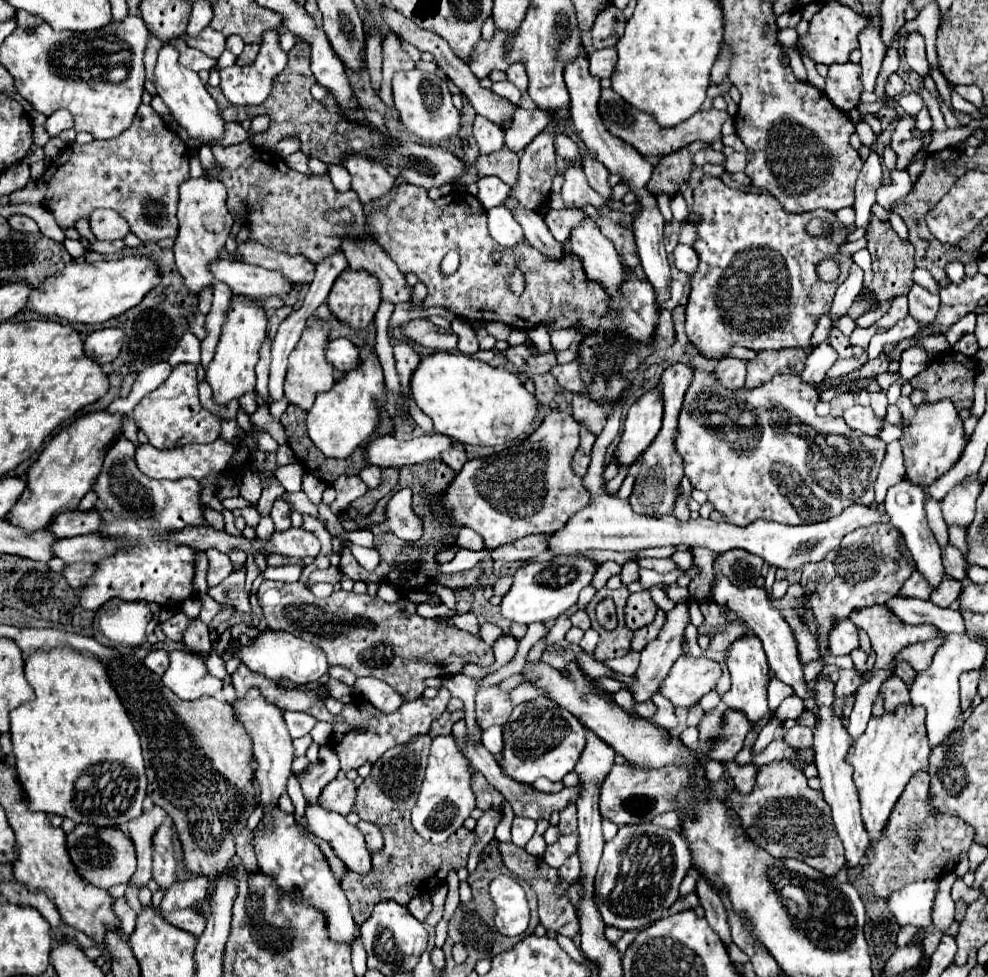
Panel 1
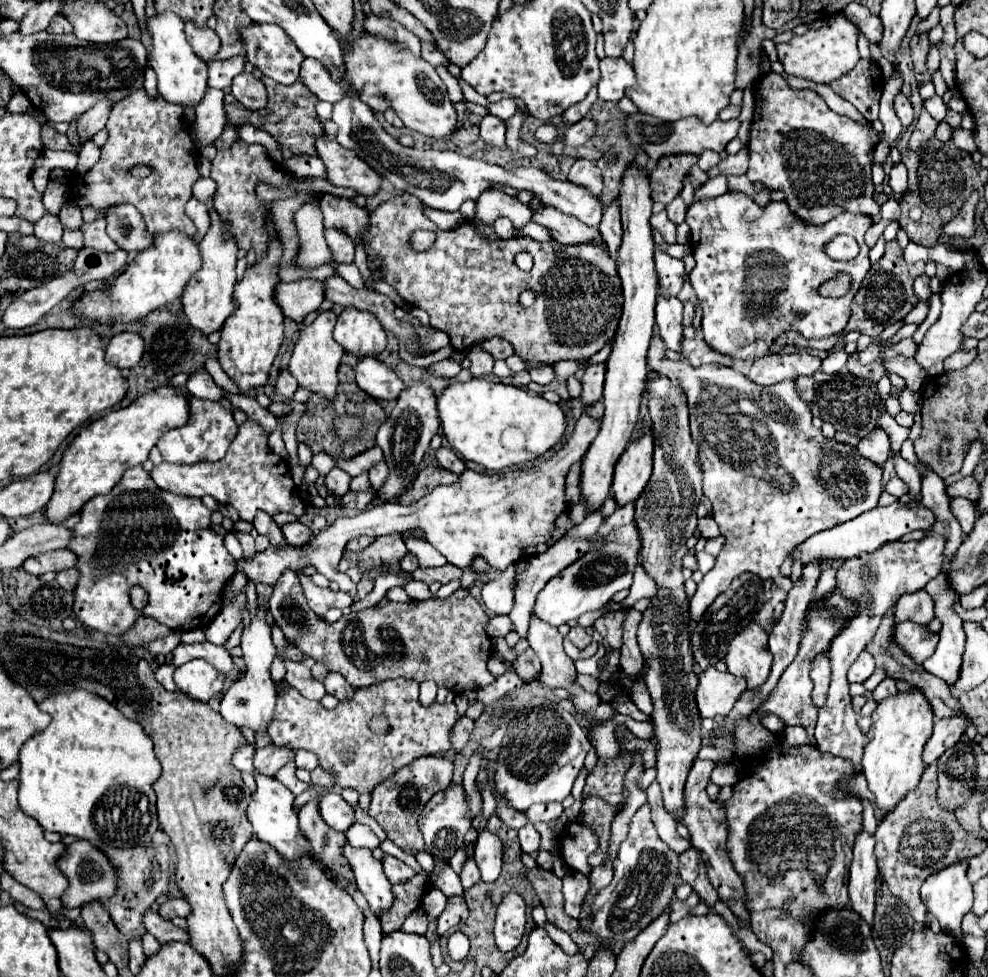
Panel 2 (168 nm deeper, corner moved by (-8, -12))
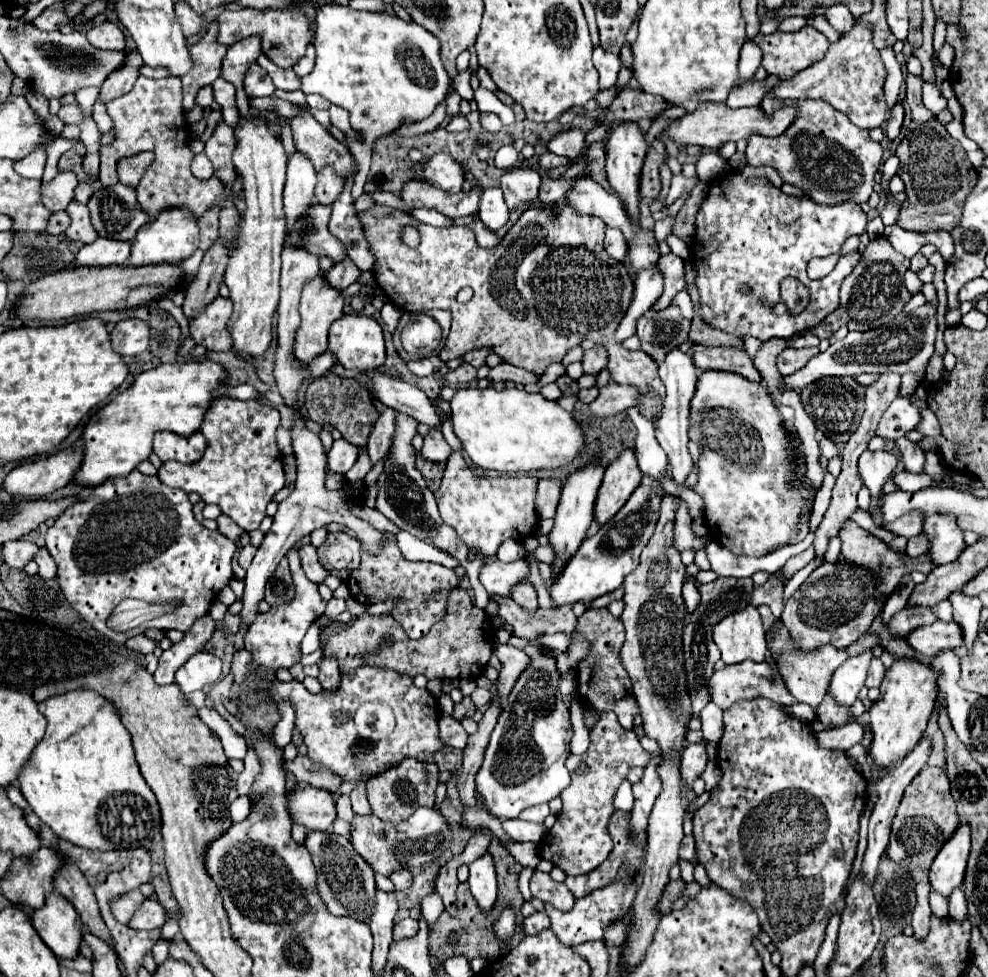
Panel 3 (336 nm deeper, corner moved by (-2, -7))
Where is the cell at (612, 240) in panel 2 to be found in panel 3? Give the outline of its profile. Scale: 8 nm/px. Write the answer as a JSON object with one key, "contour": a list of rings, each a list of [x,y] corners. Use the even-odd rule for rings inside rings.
{"contour":[[[607,227],[607,235],[605,235],[605,251],[607,251],[613,259],[617,259],[617,261],[625,261],[625,259],[627,259],[627,249],[629,249],[629,247],[627,247],[625,237],[623,237],[619,231]]]}

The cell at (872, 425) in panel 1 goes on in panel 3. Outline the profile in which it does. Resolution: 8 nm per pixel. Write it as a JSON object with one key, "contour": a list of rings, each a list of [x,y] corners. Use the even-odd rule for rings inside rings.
{"contour":[[[865,451],[859,457],[859,475],[865,483],[865,487],[871,491],[871,509],[869,515],[873,519],[875,525],[881,527],[879,523],[879,503],[883,499],[883,485],[885,481],[893,475],[895,467],[897,467],[897,455],[889,453],[889,451]]]}

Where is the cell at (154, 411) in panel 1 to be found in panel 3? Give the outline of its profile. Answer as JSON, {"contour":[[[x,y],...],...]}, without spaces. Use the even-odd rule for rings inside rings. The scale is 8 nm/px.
{"contour":[[[161,431],[155,435],[153,453],[161,461],[181,461],[181,463],[197,463],[207,449],[207,439],[201,431],[191,437],[177,437],[175,433]]]}

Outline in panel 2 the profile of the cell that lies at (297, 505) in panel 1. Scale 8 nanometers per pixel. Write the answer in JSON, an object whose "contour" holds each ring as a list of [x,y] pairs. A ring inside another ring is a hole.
{"contour":[[[247,420],[239,428],[223,460],[197,462],[197,464],[161,462],[151,470],[151,478],[161,490],[173,494],[195,496],[195,498],[211,494],[221,504],[231,504],[239,512],[241,520],[249,520],[249,522],[253,522],[255,512],[259,508],[265,510],[267,514],[291,512],[297,518],[301,518],[307,510],[305,502],[301,500],[299,488],[295,486],[295,482],[291,482],[287,462],[273,454],[273,450],[267,446],[267,434],[263,434],[263,430],[251,420]]]}

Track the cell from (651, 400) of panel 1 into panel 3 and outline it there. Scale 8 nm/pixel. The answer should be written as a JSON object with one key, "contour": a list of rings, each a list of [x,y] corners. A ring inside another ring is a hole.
{"contour":[[[627,449],[605,469],[605,475],[595,499],[593,519],[599,525],[605,525],[609,519],[613,519],[615,513],[631,497],[631,493],[639,487],[639,483],[641,483],[641,471],[637,467],[635,451]]]}

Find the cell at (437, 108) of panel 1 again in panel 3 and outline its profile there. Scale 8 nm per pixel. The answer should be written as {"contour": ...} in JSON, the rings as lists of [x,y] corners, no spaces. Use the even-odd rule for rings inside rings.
{"contour":[[[325,5],[317,11],[315,49],[317,49],[315,69],[311,75],[301,77],[301,91],[305,95],[317,93],[325,97],[329,103],[349,111],[351,127],[359,135],[363,135],[364,142],[360,146],[357,146],[357,142],[348,144],[359,166],[359,172],[351,189],[351,195],[356,200],[364,193],[363,188],[370,171],[375,139],[395,131],[405,121],[421,121],[429,117],[435,111],[435,107],[443,101],[451,79],[439,57],[439,49],[441,49],[439,39],[431,35],[425,27],[415,23],[413,19],[407,21],[395,13],[381,13],[381,11],[371,13],[371,11],[355,11],[349,5],[347,7]]]}

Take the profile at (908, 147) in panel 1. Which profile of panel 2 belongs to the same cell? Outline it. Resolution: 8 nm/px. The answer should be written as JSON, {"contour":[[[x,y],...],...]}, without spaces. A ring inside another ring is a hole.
{"contour":[[[923,110],[917,120],[917,126],[909,138],[909,150],[917,152],[917,148],[927,144],[927,140],[935,136],[935,128],[937,128],[937,120],[933,120],[927,110]]]}

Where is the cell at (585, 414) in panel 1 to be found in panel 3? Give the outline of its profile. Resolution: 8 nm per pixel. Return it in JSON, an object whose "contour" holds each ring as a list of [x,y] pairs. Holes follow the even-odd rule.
{"contour":[[[595,347],[585,351],[583,355],[583,369],[587,375],[591,373],[599,373],[603,367],[607,367],[607,349],[605,347]]]}

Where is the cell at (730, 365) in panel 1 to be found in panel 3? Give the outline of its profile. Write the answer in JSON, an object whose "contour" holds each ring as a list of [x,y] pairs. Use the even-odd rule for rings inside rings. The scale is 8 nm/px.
{"contour":[[[807,347],[807,349],[785,349],[779,357],[777,357],[777,367],[781,371],[781,375],[791,375],[799,369],[803,369],[807,365],[807,361],[811,357],[815,357],[819,353],[819,347]]]}

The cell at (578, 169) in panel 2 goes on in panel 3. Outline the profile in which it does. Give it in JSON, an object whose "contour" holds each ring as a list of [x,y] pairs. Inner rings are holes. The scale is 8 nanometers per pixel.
{"contour":[[[569,127],[565,131],[559,131],[551,137],[551,141],[547,143],[547,149],[555,155],[569,155],[569,157],[577,157],[581,147],[585,143],[585,133],[577,127]]]}

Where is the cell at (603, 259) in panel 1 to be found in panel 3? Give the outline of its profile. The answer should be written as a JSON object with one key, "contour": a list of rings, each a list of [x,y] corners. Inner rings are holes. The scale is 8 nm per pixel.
{"contour":[[[513,167],[501,175],[499,181],[509,209],[515,209],[537,197],[537,179],[541,179],[541,175],[531,167]]]}

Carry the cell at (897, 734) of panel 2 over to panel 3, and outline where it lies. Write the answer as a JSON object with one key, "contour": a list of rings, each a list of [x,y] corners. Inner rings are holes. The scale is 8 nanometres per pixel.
{"contour":[[[895,659],[891,669],[885,671],[881,683],[881,697],[871,705],[871,731],[873,743],[869,747],[869,759],[875,767],[893,767],[893,763],[903,761],[905,755],[913,751],[919,743],[925,725],[935,711],[935,701],[939,697],[939,687],[935,683],[935,671],[931,671],[929,661],[915,659]]]}

